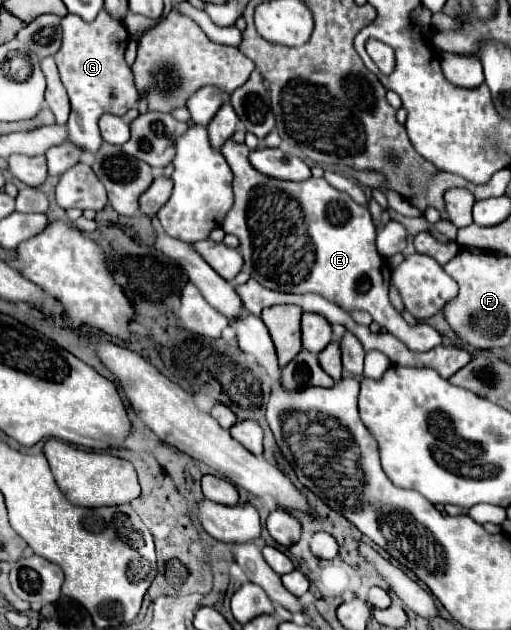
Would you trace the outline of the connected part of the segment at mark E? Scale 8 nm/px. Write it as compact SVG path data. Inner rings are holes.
M227 141L221 153L235 175L235 203L223 221L223 231L239 239L245 269L253 269L251 277L255 281L275 291L319 293L347 311L367 311L375 323L385 327L411 351L429 351L441 345L441 335L431 325L409 325L391 305L389 281L383 277L385 259L375 247L375 225L367 207L331 187L325 179L279 181L259 173L249 163L247 145ZM295 219L303 221L307 229L295 229Z

